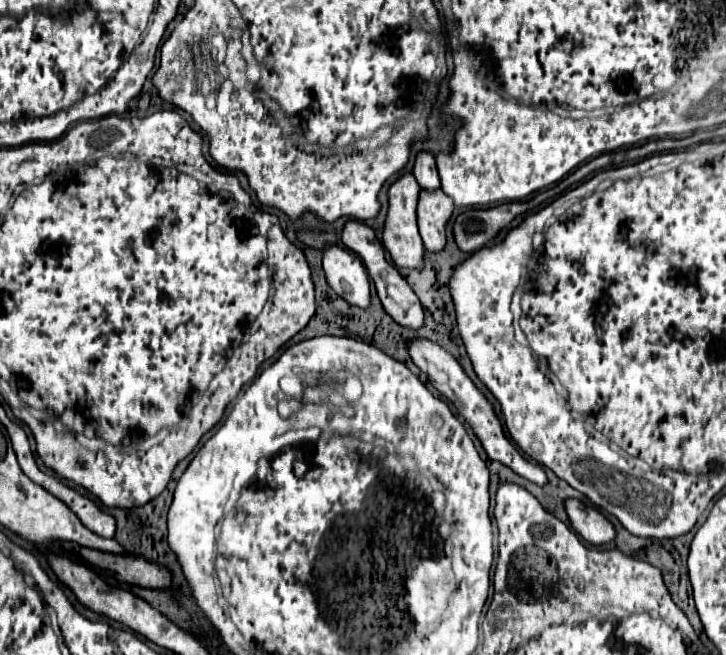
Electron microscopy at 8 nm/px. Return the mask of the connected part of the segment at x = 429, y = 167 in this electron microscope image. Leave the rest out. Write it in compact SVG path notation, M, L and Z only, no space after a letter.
M418 152L412 174L416 176L420 188L426 188L426 190L440 188L440 178L438 178L436 162L434 162L434 156L430 152Z

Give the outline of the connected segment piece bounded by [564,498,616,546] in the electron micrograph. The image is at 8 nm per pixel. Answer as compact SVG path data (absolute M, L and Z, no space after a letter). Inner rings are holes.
M568 498L564 500L564 508L566 514L570 518L572 528L590 544L606 544L610 540L614 540L616 532L612 528L612 524L594 508L584 506L580 500L576 498Z

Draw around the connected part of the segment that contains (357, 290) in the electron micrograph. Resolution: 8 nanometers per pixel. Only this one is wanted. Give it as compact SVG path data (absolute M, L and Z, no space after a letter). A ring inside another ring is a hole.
M336 244L324 248L324 272L328 284L346 302L366 308L370 304L370 284L364 264L356 254Z

